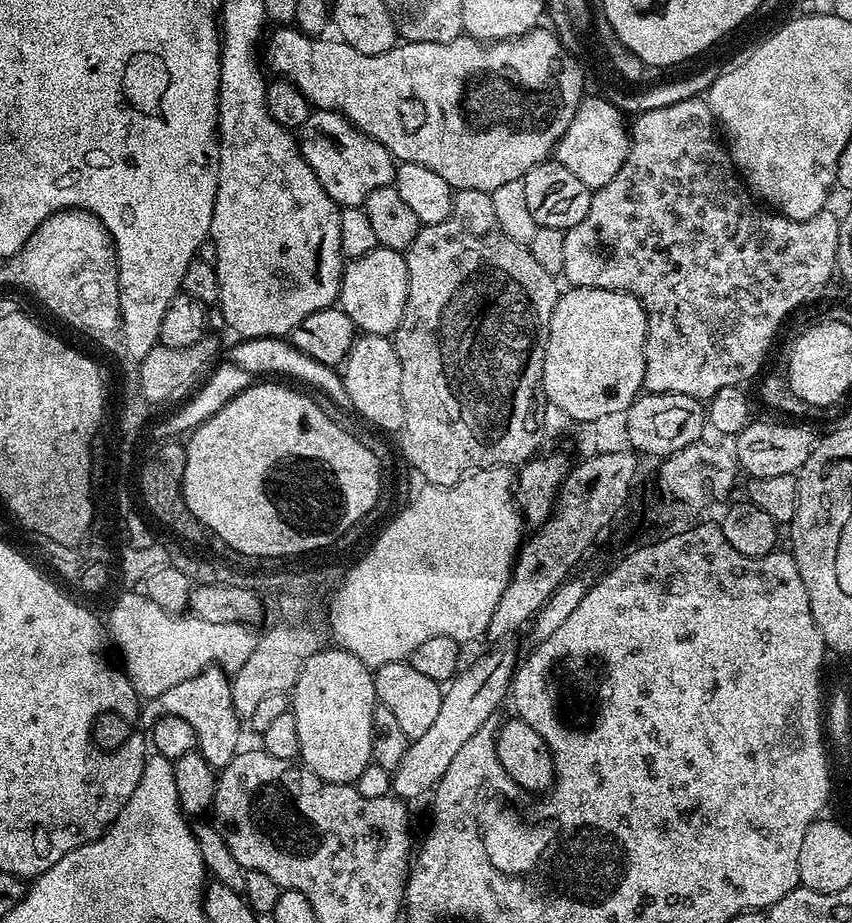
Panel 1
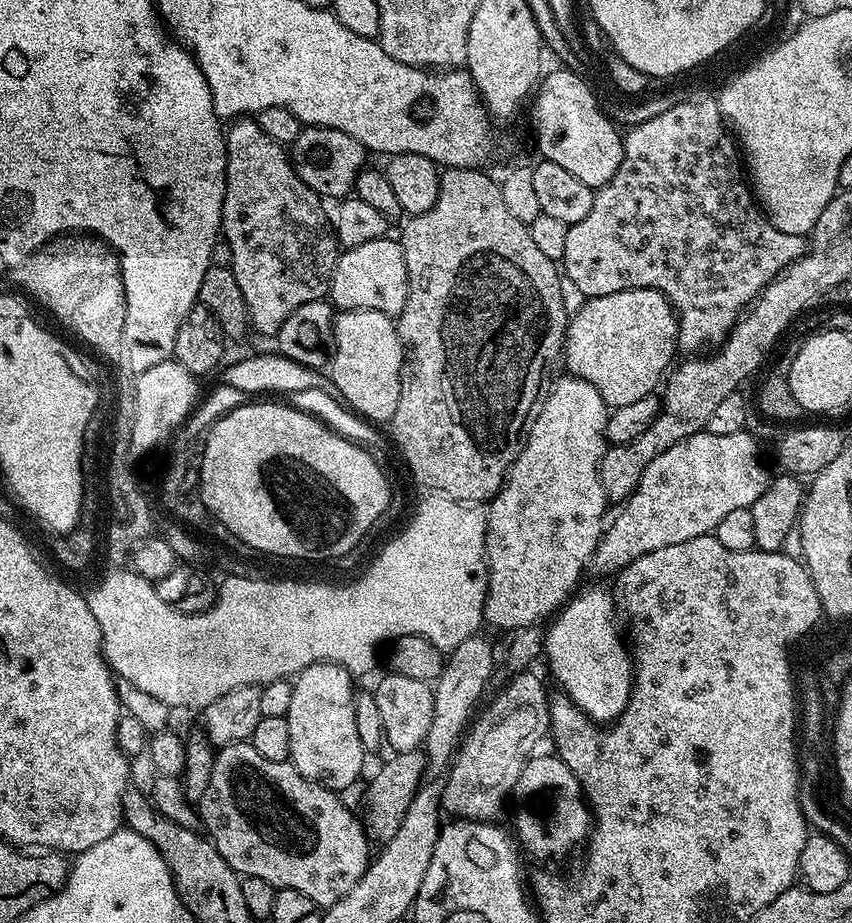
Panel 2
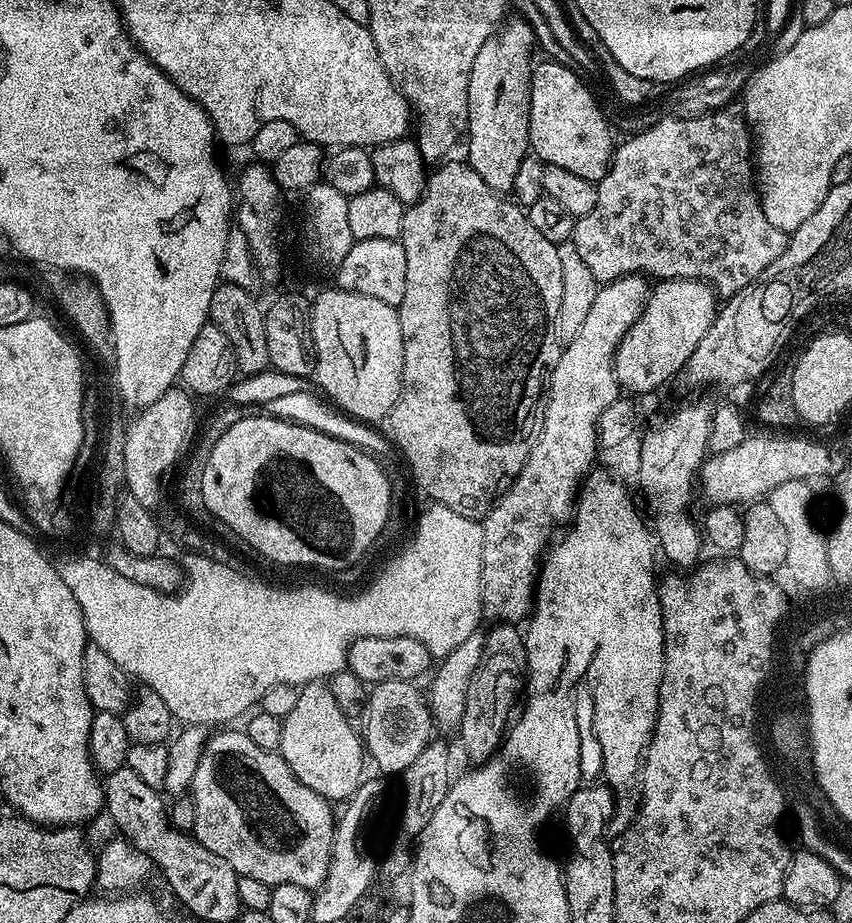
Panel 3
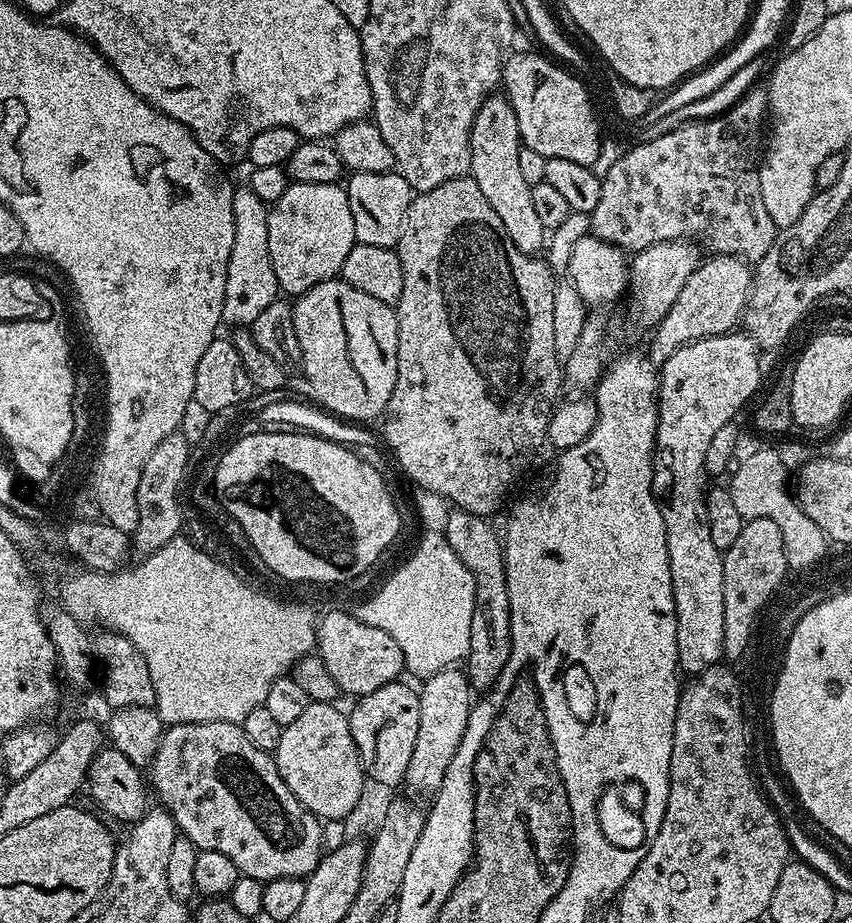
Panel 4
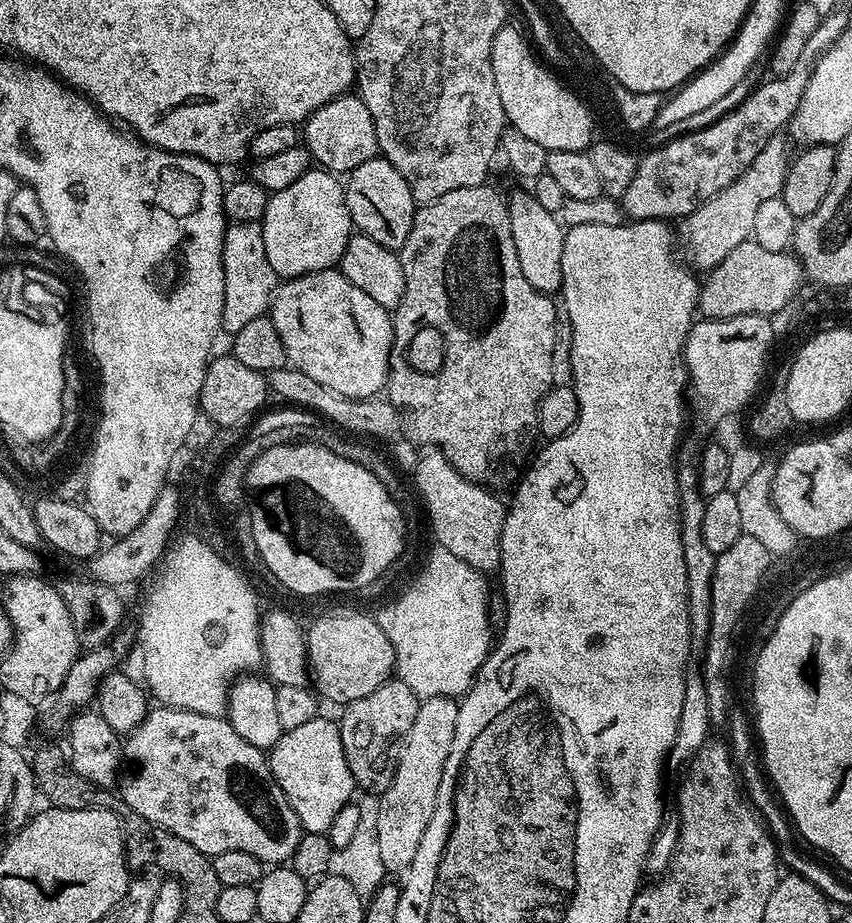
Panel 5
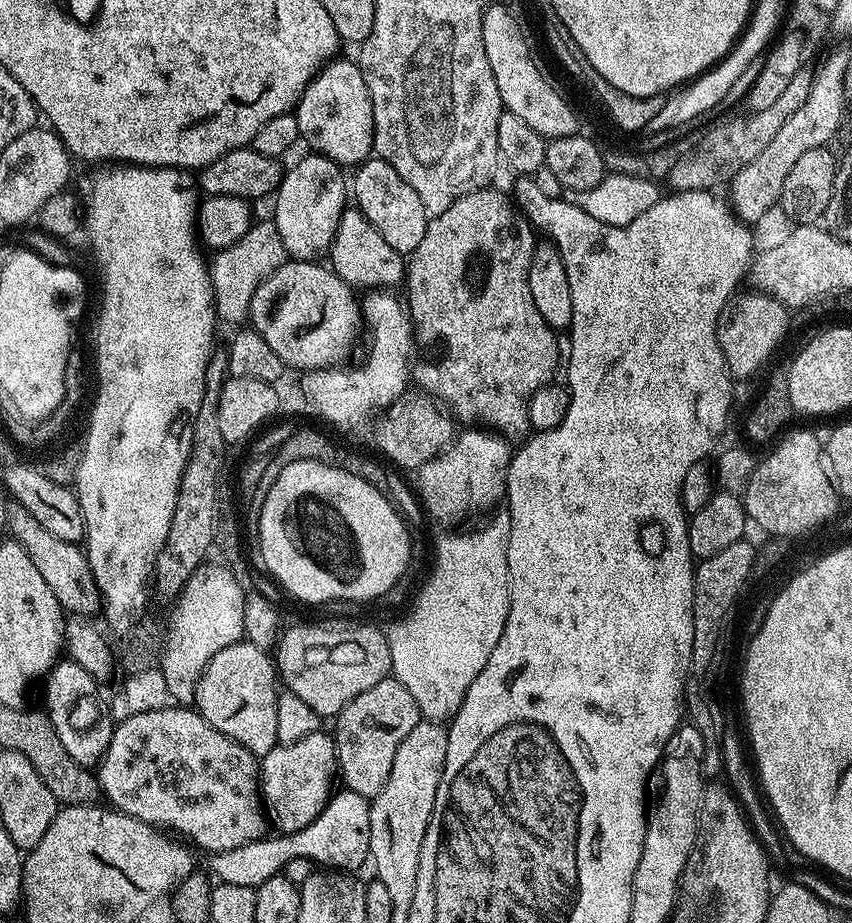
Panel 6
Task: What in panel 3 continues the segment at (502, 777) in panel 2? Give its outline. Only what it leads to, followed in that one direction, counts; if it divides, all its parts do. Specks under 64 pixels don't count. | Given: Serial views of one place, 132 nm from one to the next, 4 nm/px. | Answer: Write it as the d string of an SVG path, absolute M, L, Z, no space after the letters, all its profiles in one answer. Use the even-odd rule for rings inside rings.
M496 622L489 628L492 629L484 632L482 658L478 666L474 666L474 674L470 674L466 706L458 729L460 740L464 743L465 754L470 759L476 760L472 762L487 760L501 743L506 725L521 699L528 670L528 655L524 649L521 629L512 622Z

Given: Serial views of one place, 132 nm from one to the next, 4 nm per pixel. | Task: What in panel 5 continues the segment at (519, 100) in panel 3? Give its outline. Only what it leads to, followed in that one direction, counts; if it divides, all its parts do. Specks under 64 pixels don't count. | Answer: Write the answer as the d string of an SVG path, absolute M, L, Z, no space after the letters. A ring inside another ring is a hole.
M531 191L516 192L507 197L510 214L510 234L514 234L514 250L518 250L518 266L522 266L522 275L534 290L556 294L563 289L562 250L564 249L563 223L534 199Z

